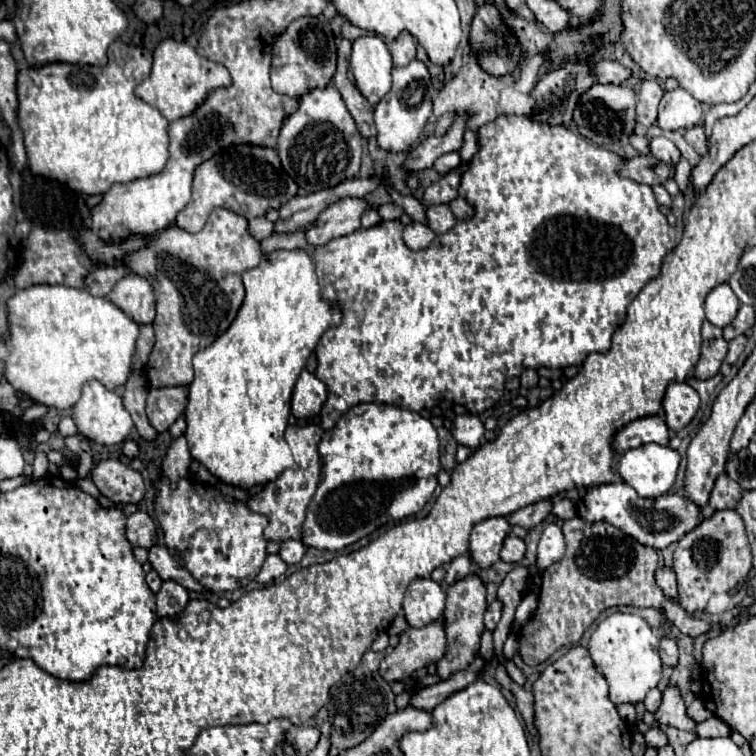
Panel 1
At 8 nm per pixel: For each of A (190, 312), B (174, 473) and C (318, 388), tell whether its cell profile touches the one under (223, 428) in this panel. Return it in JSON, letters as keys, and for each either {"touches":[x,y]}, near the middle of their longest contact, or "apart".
{"A":{"touches":[230,323]},"B":{"touches":[188,446]},"C":{"touches":[293,388]}}

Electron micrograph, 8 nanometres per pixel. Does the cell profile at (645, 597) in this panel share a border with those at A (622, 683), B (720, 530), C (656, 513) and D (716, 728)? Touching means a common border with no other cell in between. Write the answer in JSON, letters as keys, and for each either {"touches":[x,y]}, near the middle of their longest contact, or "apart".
{"A":{"touches":[599,618]},"B":{"touches":[682,607]},"C":{"touches":[619,529]},"D":"apart"}

